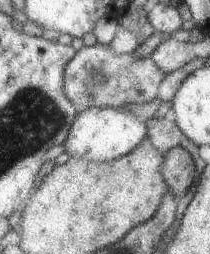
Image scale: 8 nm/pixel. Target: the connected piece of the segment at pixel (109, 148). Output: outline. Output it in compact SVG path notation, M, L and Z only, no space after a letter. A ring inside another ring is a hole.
M113 107L84 109L75 119L74 126L66 140L65 152L70 157L107 161L120 159L133 152L147 138L147 122L134 113Z

